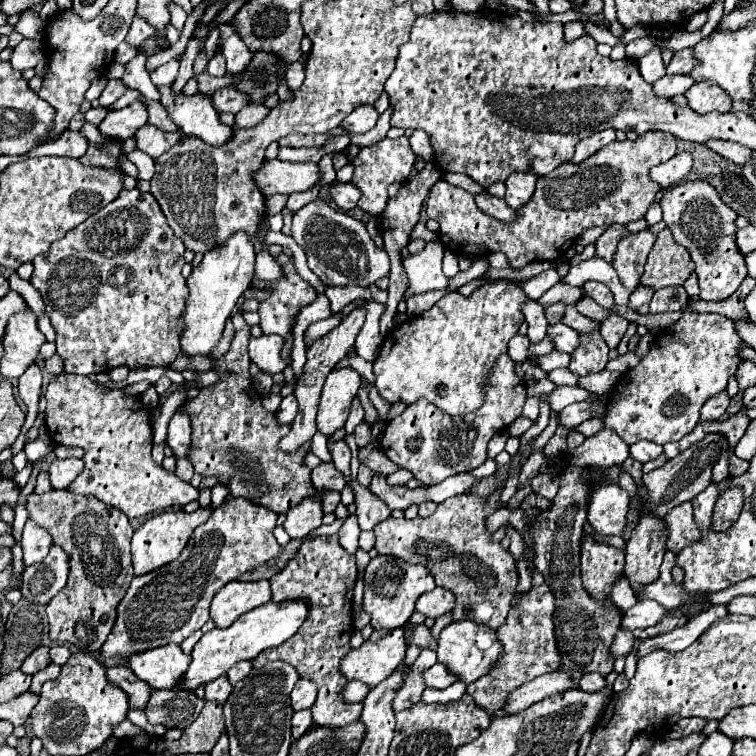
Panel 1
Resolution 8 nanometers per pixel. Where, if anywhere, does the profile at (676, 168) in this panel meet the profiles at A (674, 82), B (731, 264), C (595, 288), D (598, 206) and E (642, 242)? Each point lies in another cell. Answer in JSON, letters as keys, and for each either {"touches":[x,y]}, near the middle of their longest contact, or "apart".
{"A":"apart","B":{"touches":[674,184]},"C":"apart","D":{"touches":[659,164]},"E":"apart"}

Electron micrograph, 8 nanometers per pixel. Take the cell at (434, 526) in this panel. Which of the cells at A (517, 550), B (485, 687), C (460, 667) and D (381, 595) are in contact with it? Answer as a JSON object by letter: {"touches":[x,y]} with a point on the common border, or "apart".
{"A":{"touches":[512,554]},"B":{"touches":[505,619]},"C":{"touches":[476,622]},"D":{"touches":[412,563]}}

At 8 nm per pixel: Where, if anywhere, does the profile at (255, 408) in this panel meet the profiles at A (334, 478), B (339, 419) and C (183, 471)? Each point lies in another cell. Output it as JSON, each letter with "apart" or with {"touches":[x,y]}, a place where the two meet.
{"A":{"touches":[315,487]},"B":{"touches":[322,433]},"C":{"touches":[191,464]}}

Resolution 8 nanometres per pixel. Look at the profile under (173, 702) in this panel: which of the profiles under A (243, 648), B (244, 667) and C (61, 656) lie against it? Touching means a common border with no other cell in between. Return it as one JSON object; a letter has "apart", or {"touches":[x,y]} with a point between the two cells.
{"A":{"touches":[185,689]},"B":"apart","C":"apart"}

